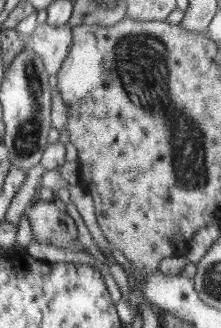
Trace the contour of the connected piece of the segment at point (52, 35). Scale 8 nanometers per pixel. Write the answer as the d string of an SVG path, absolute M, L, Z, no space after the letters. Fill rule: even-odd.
M37 25L28 41L29 45L41 57L47 74L55 79L72 45L72 27Z

